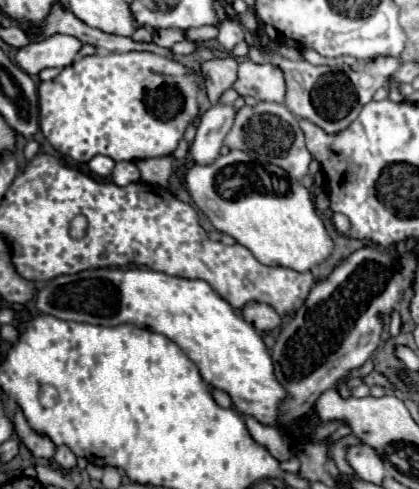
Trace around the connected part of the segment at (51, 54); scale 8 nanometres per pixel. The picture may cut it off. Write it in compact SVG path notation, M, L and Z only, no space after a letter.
M54 34L40 42L30 42L16 54L18 66L28 74L38 74L44 68L66 68L74 62L84 44L66 34Z

